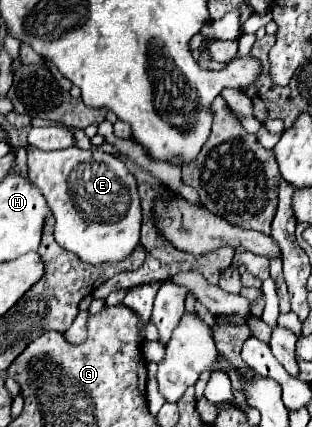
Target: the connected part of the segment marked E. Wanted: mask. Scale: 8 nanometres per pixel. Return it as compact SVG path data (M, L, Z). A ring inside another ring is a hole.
M27 146L27 166L31 182L41 190L55 216L55 240L65 250L75 252L87 264L119 262L139 244L141 202L137 180L125 162L115 154L95 150L55 150L45 152Z

